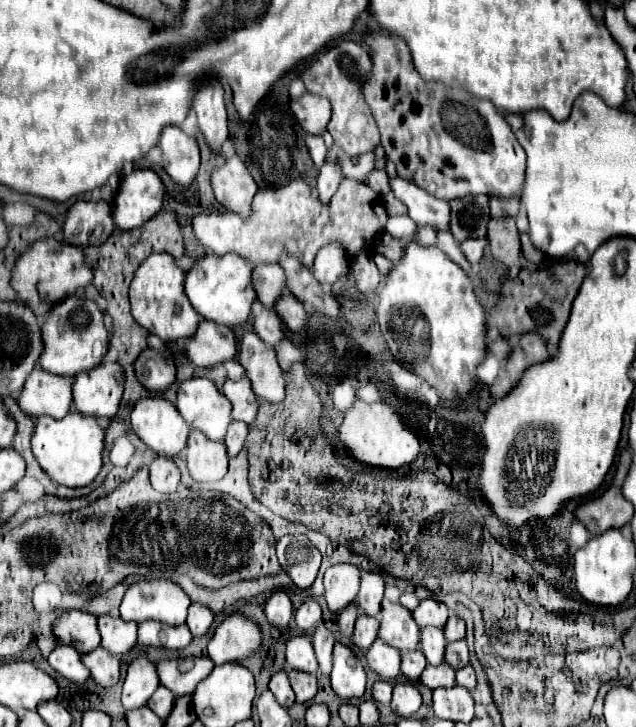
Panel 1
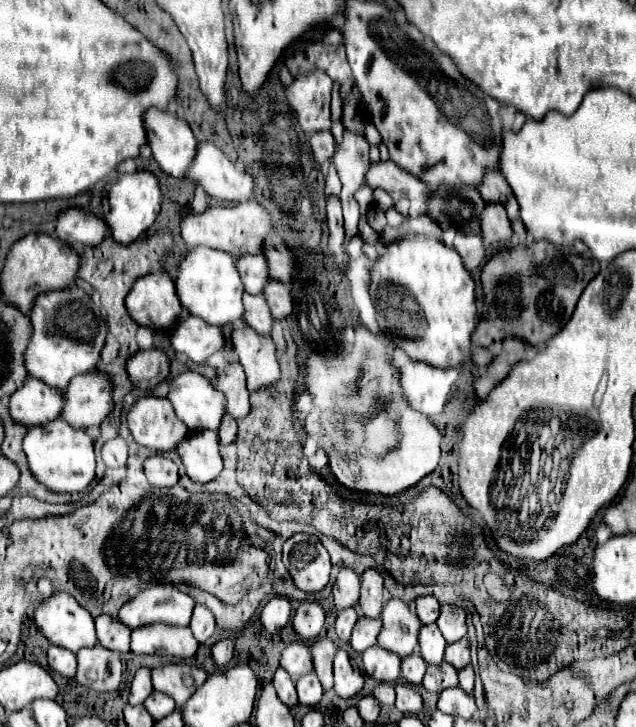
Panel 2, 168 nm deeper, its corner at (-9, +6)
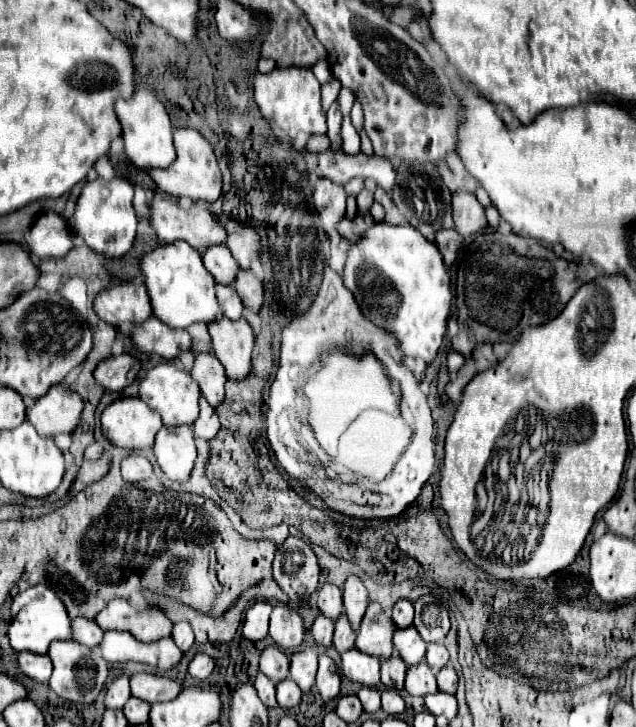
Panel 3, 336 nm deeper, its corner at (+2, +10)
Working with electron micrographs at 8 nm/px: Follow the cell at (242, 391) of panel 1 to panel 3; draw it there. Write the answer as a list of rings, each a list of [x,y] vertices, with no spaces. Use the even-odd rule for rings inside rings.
[[[211,353],[195,355],[191,377],[199,383],[199,391],[209,401],[209,405],[217,407],[223,401],[227,375],[215,355],[211,355]]]

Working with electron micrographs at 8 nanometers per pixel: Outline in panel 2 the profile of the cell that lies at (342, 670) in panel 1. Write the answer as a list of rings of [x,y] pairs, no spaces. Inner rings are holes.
[[[338,649],[334,659],[334,691],[348,699],[362,691],[364,687],[364,675],[358,667],[352,665],[350,655],[344,649]]]

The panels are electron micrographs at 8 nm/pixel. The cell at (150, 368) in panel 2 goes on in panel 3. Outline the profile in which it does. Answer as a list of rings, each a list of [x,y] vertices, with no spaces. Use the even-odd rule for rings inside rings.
[[[123,353],[123,355],[109,357],[109,359],[101,361],[97,365],[97,369],[93,371],[93,377],[105,391],[113,391],[113,393],[123,391],[135,379],[131,355]]]

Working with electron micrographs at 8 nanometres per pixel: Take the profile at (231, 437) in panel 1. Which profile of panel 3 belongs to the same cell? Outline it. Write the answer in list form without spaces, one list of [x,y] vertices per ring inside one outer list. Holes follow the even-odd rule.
[[[201,397],[199,399],[199,417],[197,417],[197,421],[193,423],[193,433],[195,433],[195,437],[199,437],[199,439],[205,439],[205,441],[211,441],[215,435],[217,435],[217,431],[219,431],[219,419],[217,419],[217,413],[215,413],[215,409]]]

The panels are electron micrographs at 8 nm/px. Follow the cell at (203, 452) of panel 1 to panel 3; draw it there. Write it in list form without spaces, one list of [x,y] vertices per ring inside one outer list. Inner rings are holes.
[[[187,425],[177,429],[161,427],[155,437],[153,453],[171,481],[187,481],[197,459],[193,429]]]

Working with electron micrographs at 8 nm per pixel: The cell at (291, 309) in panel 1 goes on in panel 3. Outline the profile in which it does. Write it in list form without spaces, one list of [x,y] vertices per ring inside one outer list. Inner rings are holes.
[[[239,271],[233,283],[243,305],[251,311],[259,311],[263,305],[263,283],[251,271]]]

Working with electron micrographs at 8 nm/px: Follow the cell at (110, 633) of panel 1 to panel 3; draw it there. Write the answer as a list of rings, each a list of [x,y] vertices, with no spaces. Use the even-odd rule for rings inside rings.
[[[73,619],[71,621],[71,639],[93,649],[97,645],[97,641],[101,641],[103,637],[103,629],[99,629],[99,625],[93,619]]]

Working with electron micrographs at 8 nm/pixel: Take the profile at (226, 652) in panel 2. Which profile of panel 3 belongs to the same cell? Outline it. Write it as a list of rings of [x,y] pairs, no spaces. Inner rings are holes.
[[[197,653],[197,655],[191,659],[187,671],[189,671],[189,675],[191,675],[193,679],[197,679],[197,681],[205,681],[205,679],[211,675],[213,667],[215,667],[215,661],[213,661],[209,655],[205,655],[205,653]]]

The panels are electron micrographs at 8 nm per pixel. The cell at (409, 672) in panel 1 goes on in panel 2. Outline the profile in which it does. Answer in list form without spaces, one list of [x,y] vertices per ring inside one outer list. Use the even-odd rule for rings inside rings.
[[[416,651],[416,653],[410,653],[408,657],[402,659],[402,673],[400,673],[400,677],[406,679],[406,683],[410,683],[410,685],[420,685],[426,669],[428,669],[428,663]]]

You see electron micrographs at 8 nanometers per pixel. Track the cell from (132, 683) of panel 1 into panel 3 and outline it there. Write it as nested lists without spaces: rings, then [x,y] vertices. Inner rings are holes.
[[[121,675],[117,677],[109,687],[107,687],[107,695],[105,695],[105,707],[107,709],[123,709],[125,701],[131,697],[129,693],[129,677]]]

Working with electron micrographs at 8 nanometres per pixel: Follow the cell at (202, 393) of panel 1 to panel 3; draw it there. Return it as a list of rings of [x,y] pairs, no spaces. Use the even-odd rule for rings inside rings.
[[[161,363],[153,369],[147,371],[147,375],[139,383],[139,399],[145,401],[151,409],[155,409],[165,427],[179,427],[179,425],[191,425],[197,419],[197,405],[199,405],[199,389],[193,377],[185,373],[183,369],[171,365],[171,363]]]

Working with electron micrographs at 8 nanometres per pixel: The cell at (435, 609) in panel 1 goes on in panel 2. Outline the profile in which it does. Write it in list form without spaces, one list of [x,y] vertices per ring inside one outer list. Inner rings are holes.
[[[418,597],[416,599],[416,613],[420,617],[420,621],[424,625],[436,623],[436,619],[440,617],[440,603],[436,597]]]

